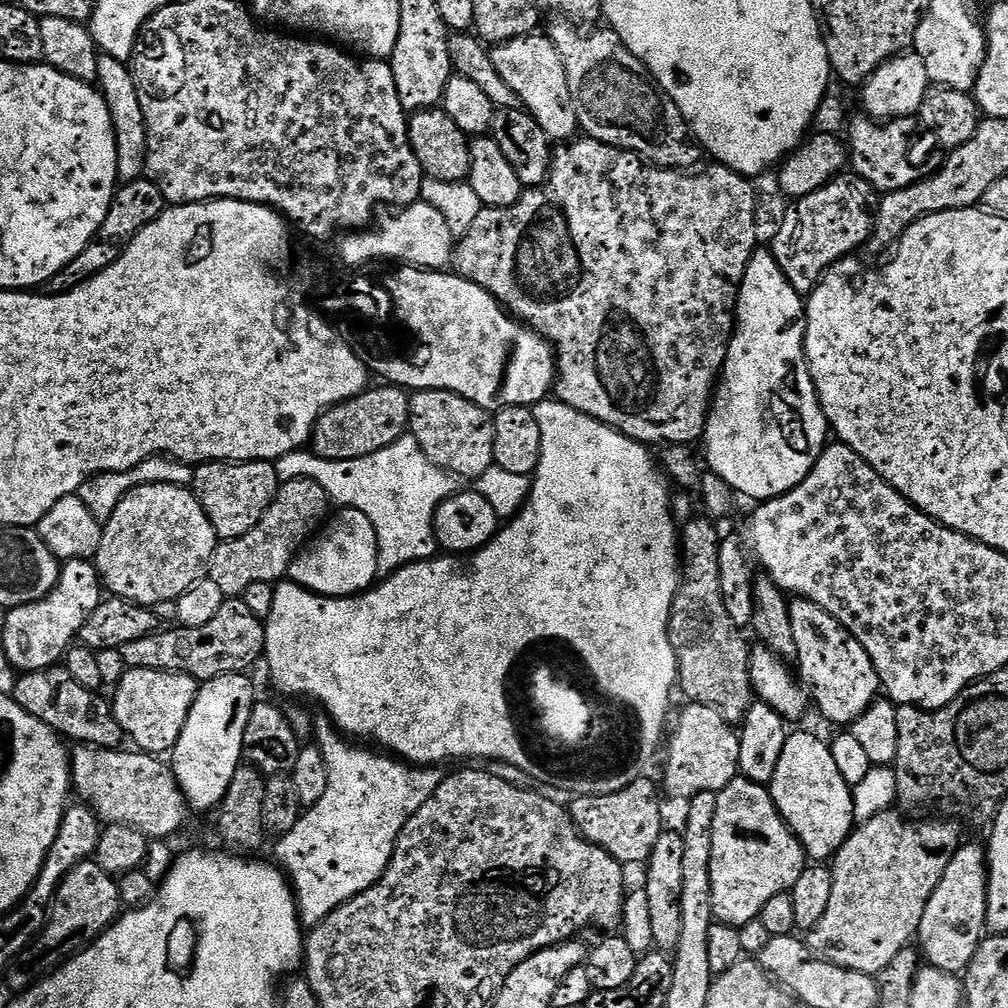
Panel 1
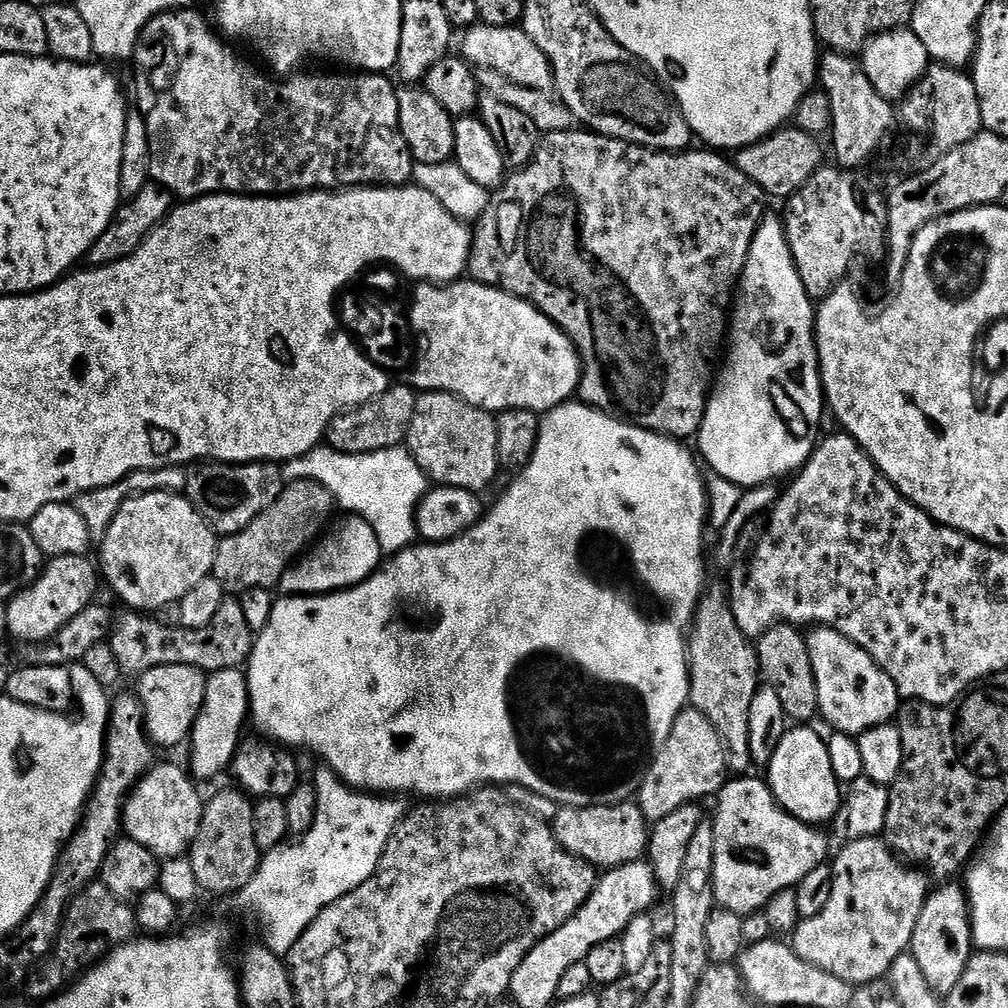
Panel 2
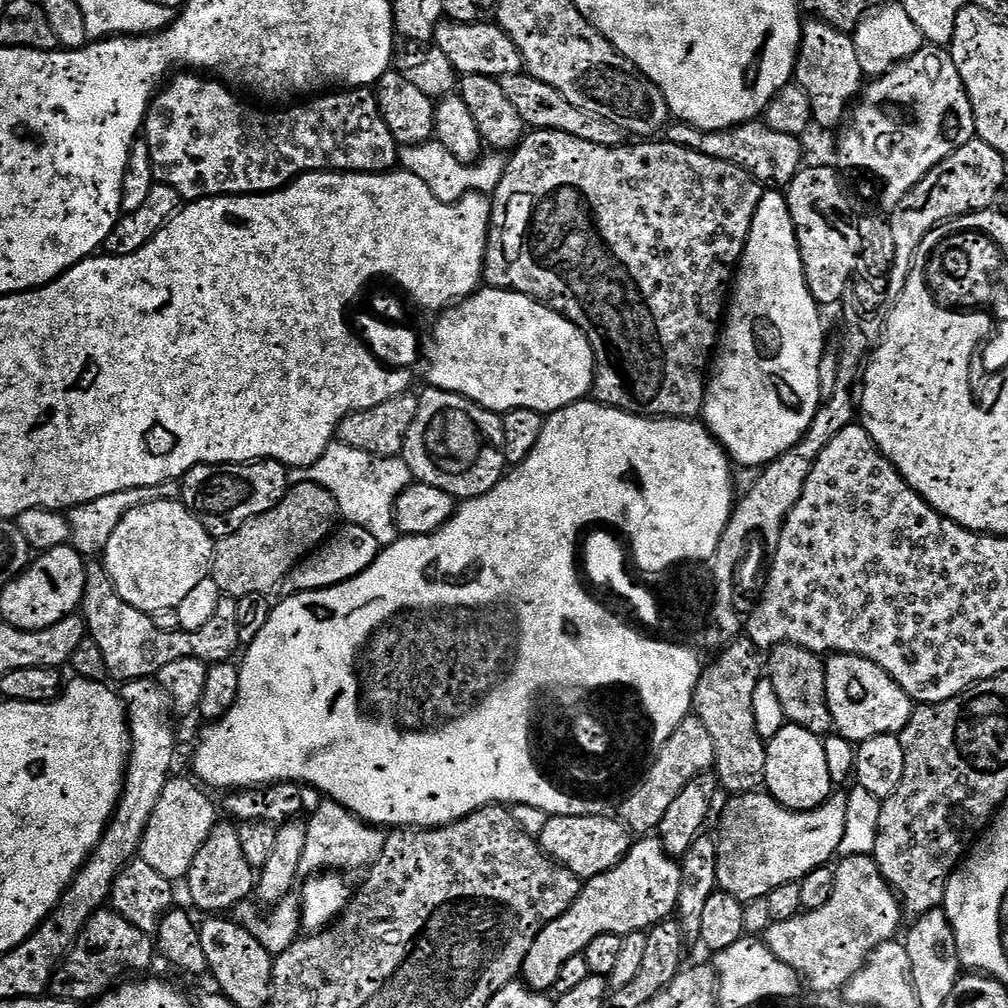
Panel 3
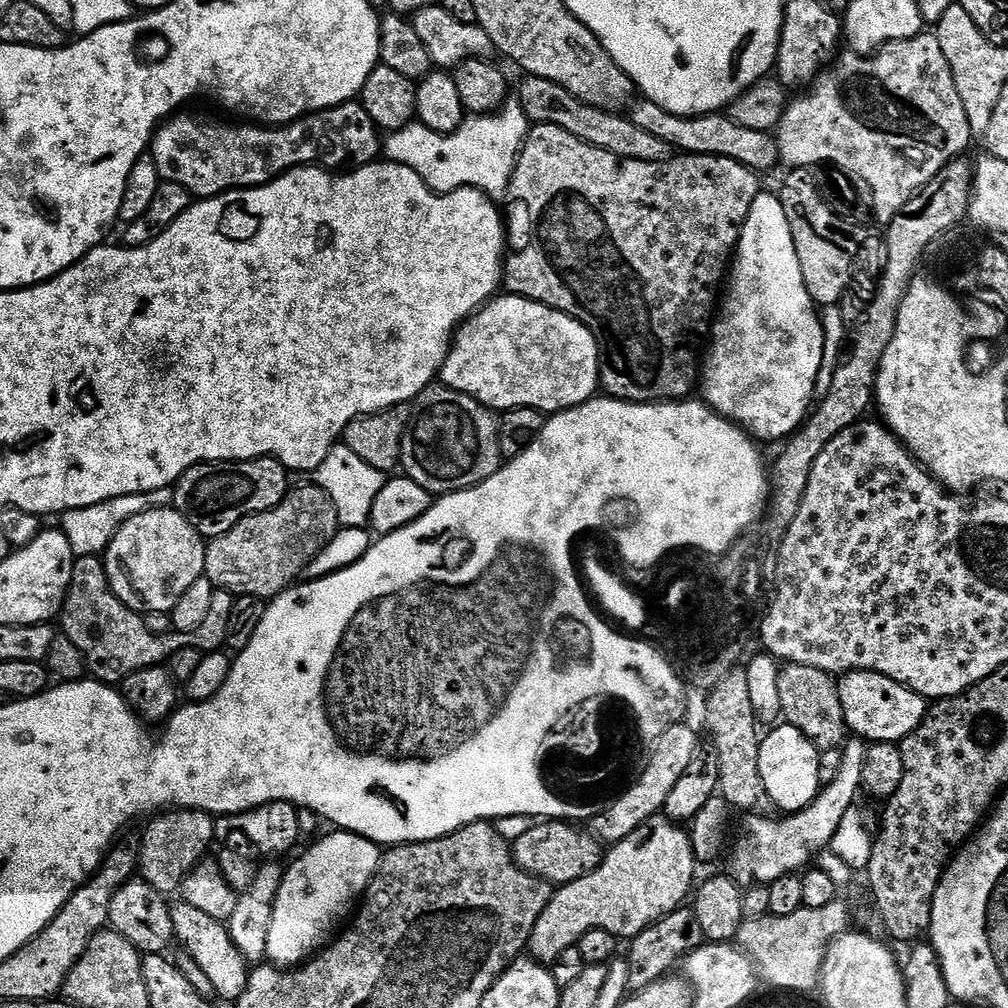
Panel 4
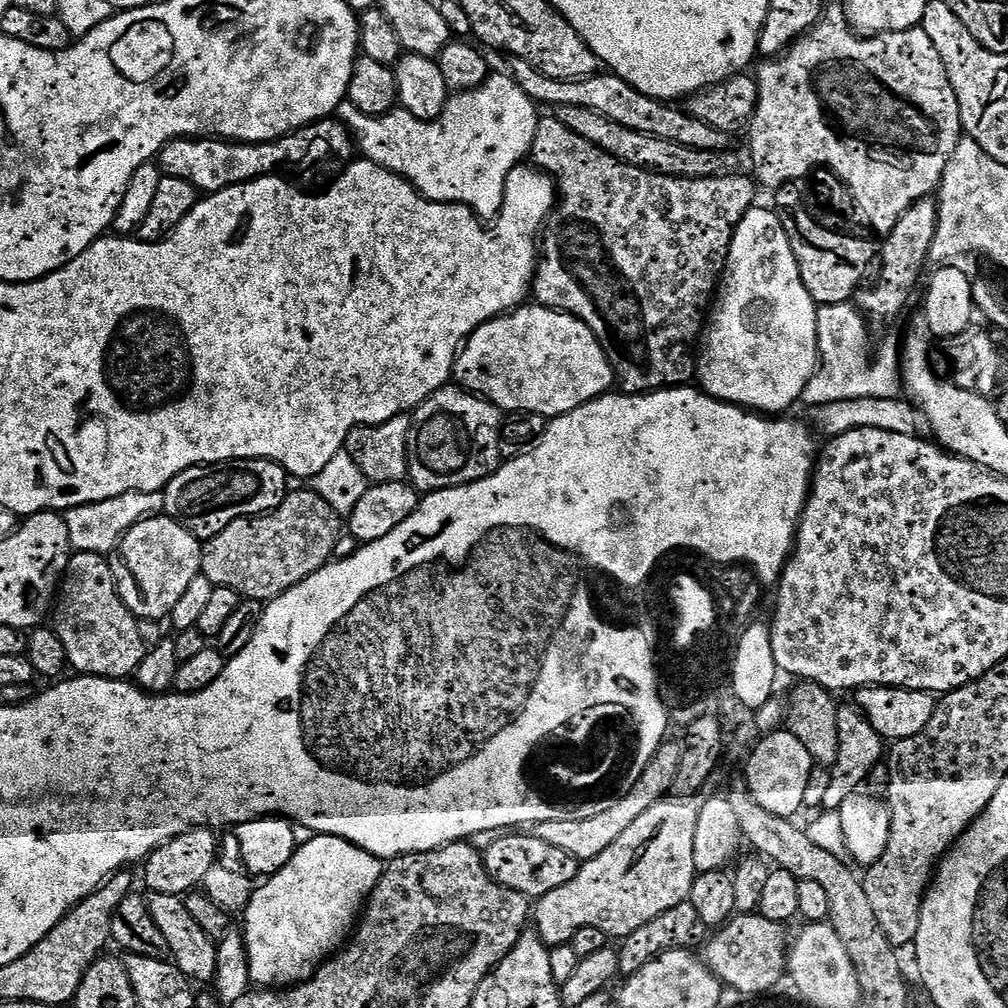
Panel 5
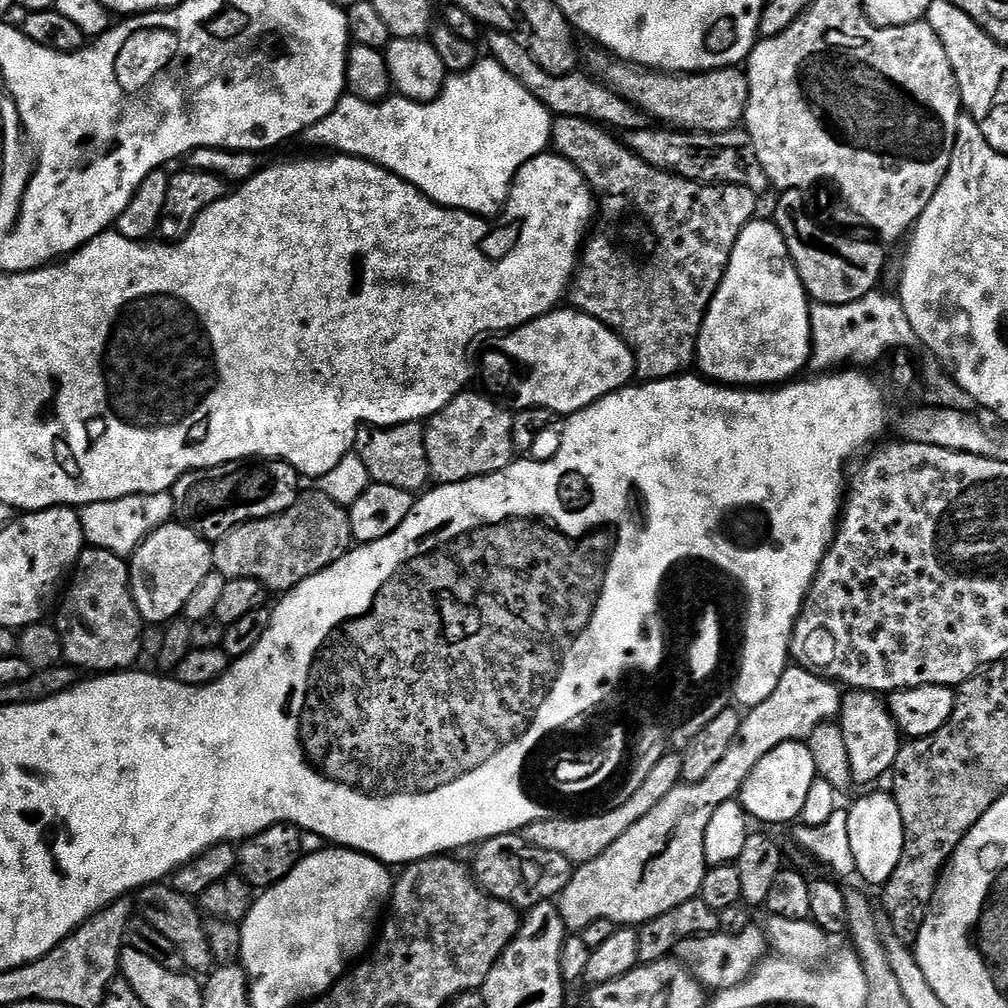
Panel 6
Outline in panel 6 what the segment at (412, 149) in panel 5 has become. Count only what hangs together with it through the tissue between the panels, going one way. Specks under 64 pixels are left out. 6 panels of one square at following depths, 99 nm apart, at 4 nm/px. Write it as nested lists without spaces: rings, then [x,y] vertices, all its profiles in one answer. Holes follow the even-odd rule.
[[[480,58],[470,70],[449,75],[438,99],[428,104],[406,100],[399,94],[371,104],[345,94],[330,115],[302,133],[302,140],[312,148],[336,147],[332,149],[337,153],[369,160],[410,182],[443,208],[457,208],[473,216],[493,218],[505,211],[520,170],[536,156],[549,151],[553,123],[552,113],[518,82],[518,78],[510,78],[497,60]]]

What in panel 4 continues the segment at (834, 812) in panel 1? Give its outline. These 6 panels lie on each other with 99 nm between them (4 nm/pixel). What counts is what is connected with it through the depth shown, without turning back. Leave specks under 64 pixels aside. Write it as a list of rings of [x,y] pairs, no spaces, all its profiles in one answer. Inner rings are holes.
[[[787,722],[773,727],[772,732],[760,741],[758,770],[762,770],[762,782],[766,782],[766,794],[781,813],[793,814],[808,808],[815,802],[822,789],[819,780],[820,755],[814,745],[798,729]]]

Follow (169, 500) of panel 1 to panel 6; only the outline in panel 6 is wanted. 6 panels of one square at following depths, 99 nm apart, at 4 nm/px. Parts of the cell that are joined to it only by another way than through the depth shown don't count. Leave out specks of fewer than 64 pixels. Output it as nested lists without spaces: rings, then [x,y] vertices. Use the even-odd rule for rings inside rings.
[[[169,522],[153,532],[130,558],[132,597],[145,625],[167,625],[183,613],[190,596],[214,569],[213,545],[183,522]]]

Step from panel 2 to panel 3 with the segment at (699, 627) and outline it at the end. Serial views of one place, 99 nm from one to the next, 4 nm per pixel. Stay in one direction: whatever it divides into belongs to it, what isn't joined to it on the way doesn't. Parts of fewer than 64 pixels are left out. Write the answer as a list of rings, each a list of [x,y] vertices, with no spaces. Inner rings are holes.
[[[747,638],[733,640],[720,653],[705,672],[703,669],[699,673],[692,706],[706,730],[710,730],[710,738],[714,738],[714,775],[721,789],[728,794],[754,792],[765,787],[768,753],[754,722],[754,690],[758,690],[762,679],[762,656]]]

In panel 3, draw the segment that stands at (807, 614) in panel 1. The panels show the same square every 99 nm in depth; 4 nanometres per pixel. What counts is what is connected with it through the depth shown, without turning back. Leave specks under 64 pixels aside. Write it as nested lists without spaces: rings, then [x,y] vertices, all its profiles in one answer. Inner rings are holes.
[[[832,654],[827,657],[824,673],[832,723],[835,731],[848,741],[899,734],[910,722],[914,702],[873,660],[867,660],[865,656]]]

